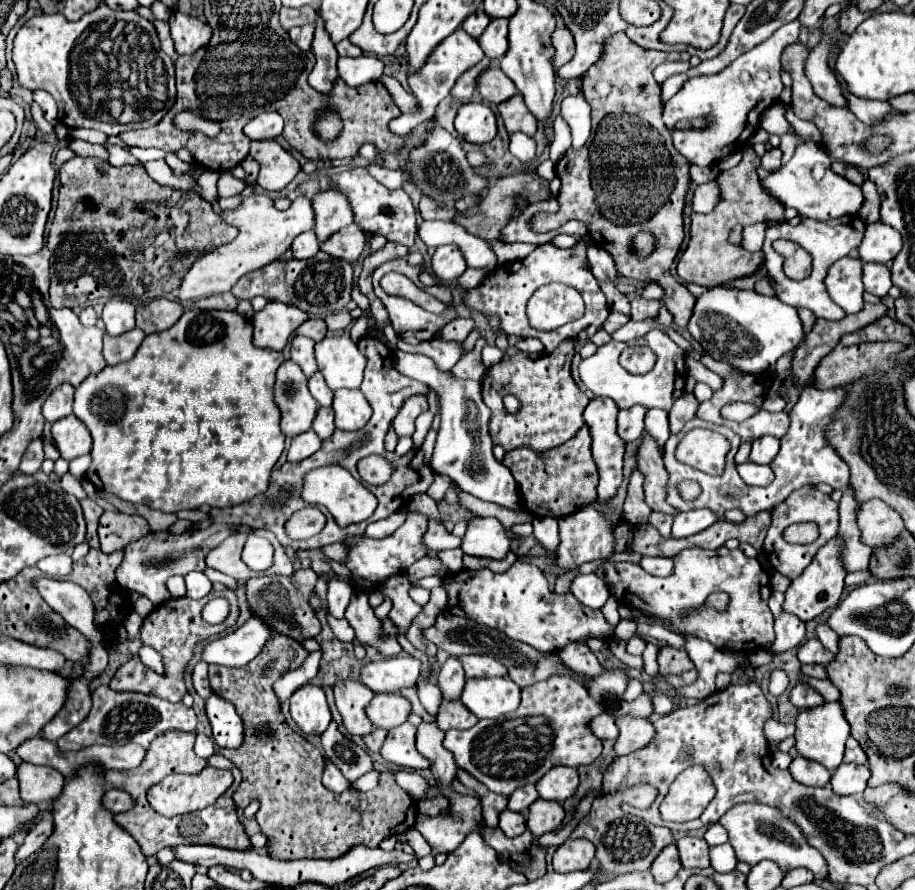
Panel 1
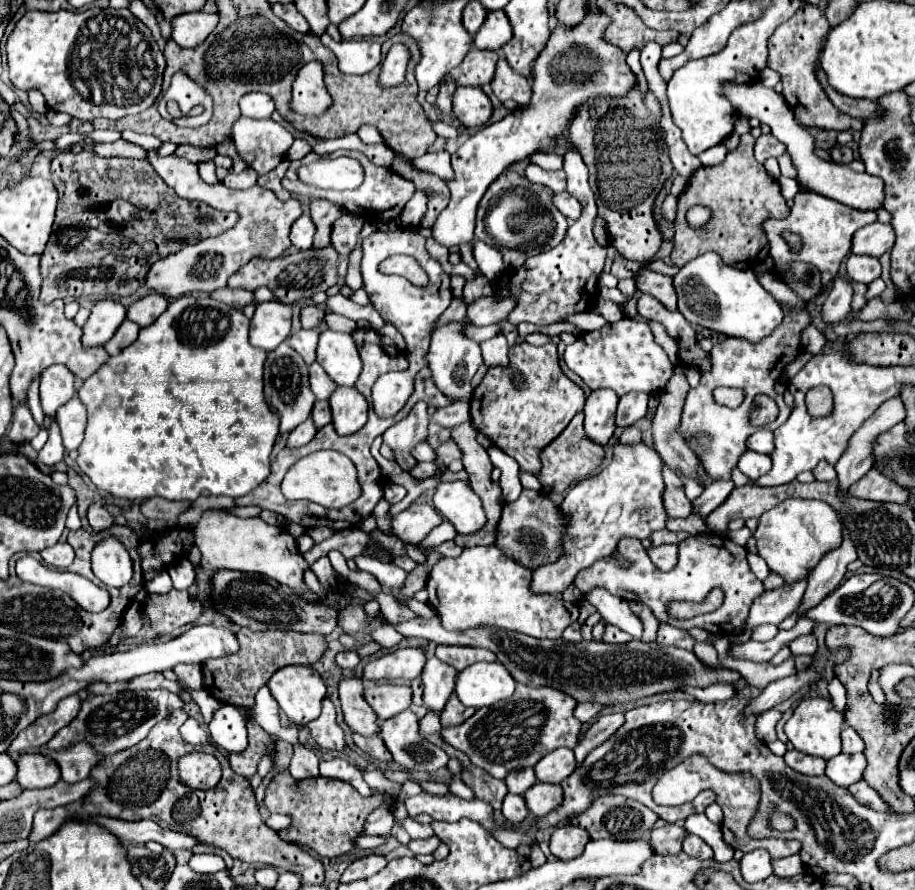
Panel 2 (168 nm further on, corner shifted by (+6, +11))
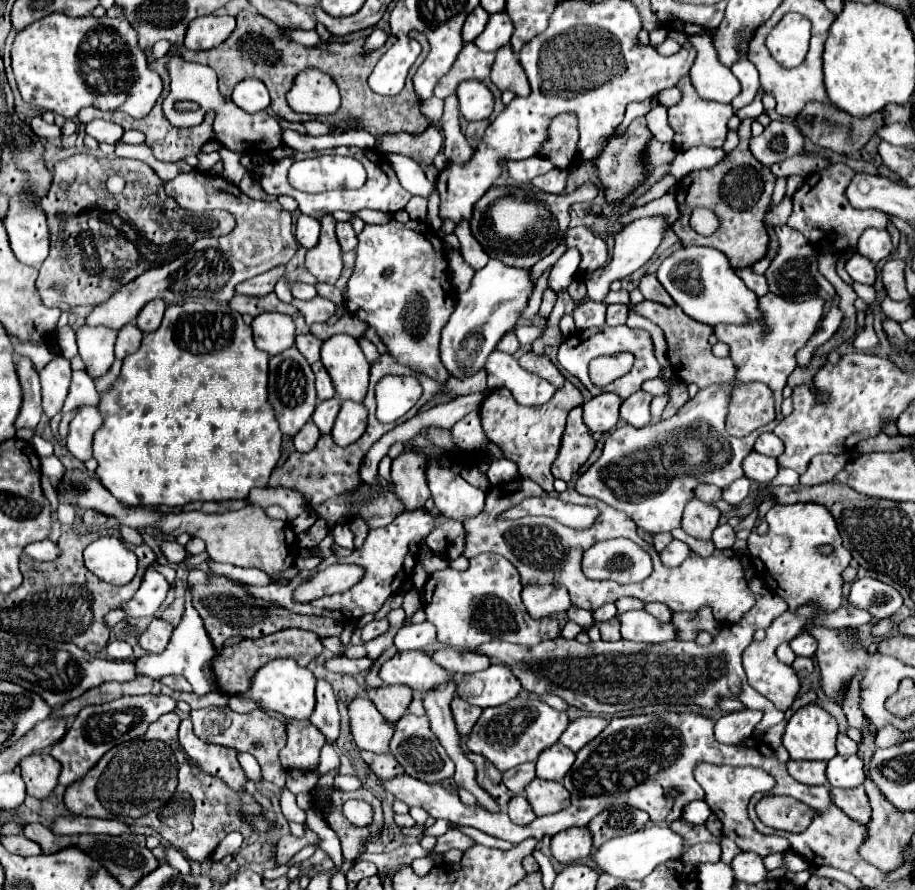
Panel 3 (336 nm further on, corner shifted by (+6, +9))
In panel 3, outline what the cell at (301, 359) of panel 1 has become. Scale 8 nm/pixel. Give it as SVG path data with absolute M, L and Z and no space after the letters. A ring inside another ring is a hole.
M303 334L303 336L297 336L295 340L295 346L297 350L307 358L307 362L317 362L319 360L319 352L321 352L321 340L315 336L315 334Z

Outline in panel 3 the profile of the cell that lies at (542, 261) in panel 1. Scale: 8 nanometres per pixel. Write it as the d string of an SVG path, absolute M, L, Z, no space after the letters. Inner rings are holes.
M585 226L569 228L565 234L567 246L577 246L581 252L581 264L577 270L577 278L587 278L593 270L605 264L607 260L607 244L599 236L595 236Z

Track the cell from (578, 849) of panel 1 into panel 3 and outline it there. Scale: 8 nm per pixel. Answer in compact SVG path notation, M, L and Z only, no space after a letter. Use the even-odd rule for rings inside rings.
M567 828L551 838L551 856L561 862L581 862L593 852L593 836L587 828Z

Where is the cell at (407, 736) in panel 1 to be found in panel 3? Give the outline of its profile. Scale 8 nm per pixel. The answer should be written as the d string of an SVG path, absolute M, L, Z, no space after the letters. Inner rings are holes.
M405 714L395 724L395 734L393 734L393 742L391 742L391 754L403 766L405 774L409 774L409 776L413 776L417 780L423 780L427 784L435 784L435 782L441 782L441 780L453 776L453 762L449 762L449 756L445 754L445 748L439 744L437 736L431 732L427 716Z

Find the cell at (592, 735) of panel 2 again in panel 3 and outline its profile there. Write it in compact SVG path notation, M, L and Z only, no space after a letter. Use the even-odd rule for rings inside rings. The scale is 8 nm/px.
M581 716L581 718L575 718L573 722L569 722L567 730L561 734L559 742L565 744L567 748L571 748L573 752L577 752L587 742L591 742L607 724L609 724L609 720L605 720L601 716Z

